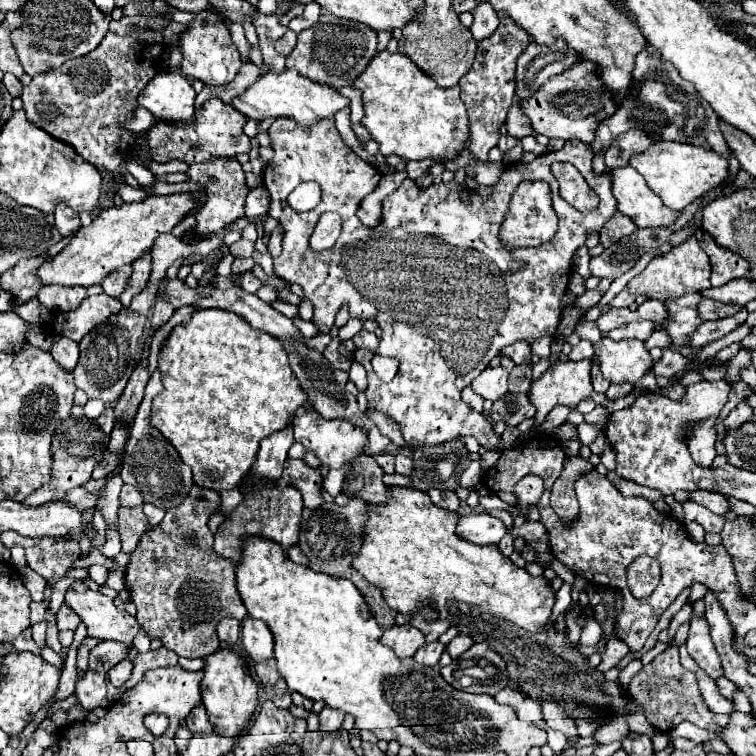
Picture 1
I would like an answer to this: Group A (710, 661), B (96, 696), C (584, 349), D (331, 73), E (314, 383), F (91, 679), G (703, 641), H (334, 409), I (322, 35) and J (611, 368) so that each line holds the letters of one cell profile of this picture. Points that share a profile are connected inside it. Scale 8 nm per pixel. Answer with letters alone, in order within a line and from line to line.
A G
B F
C
D I
E H
J

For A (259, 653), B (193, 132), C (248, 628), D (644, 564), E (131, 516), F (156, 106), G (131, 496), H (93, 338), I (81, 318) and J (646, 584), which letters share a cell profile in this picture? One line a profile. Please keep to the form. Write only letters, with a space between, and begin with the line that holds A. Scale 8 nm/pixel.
A C
B
D J
E
F
G
H
I

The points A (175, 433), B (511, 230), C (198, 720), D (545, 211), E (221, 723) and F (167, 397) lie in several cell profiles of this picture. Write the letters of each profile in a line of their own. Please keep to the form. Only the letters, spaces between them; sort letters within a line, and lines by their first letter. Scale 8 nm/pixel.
A F
B D
C
E

